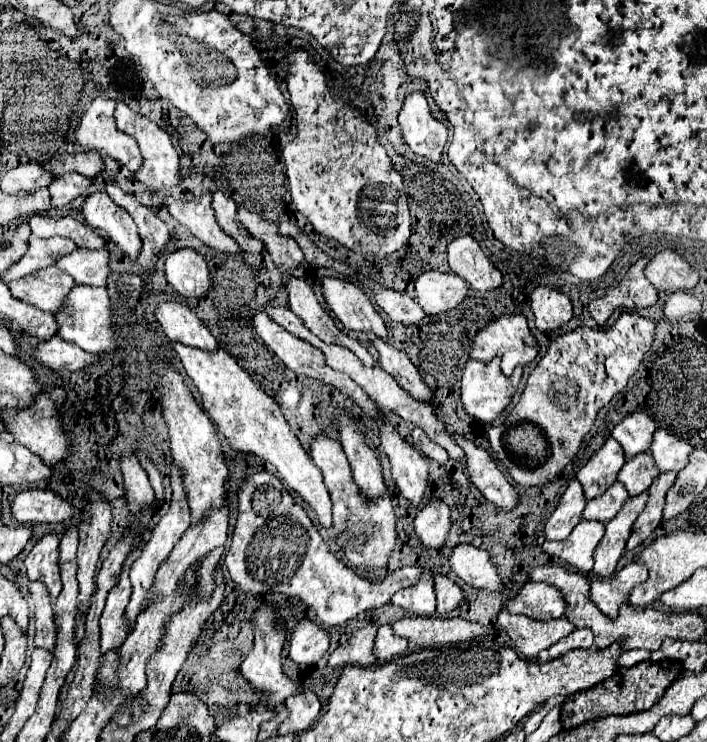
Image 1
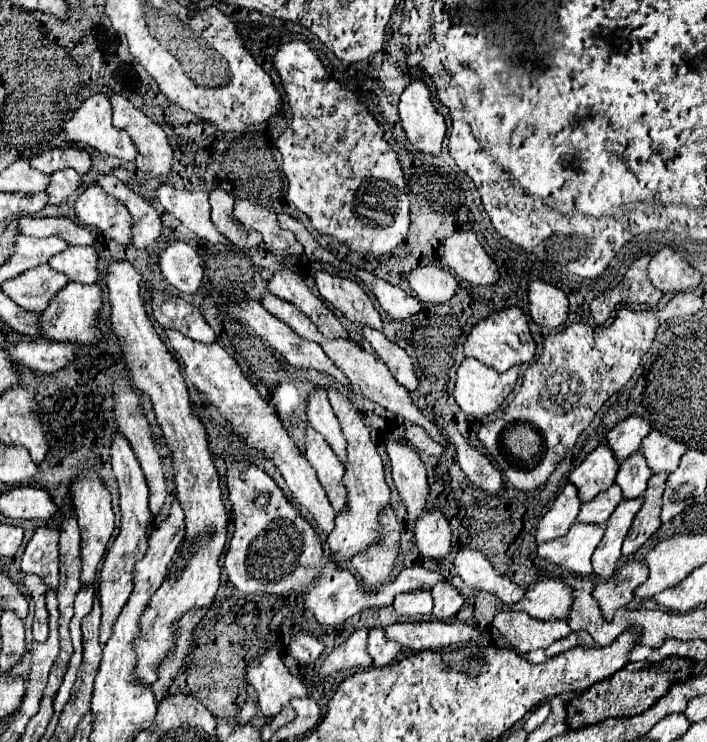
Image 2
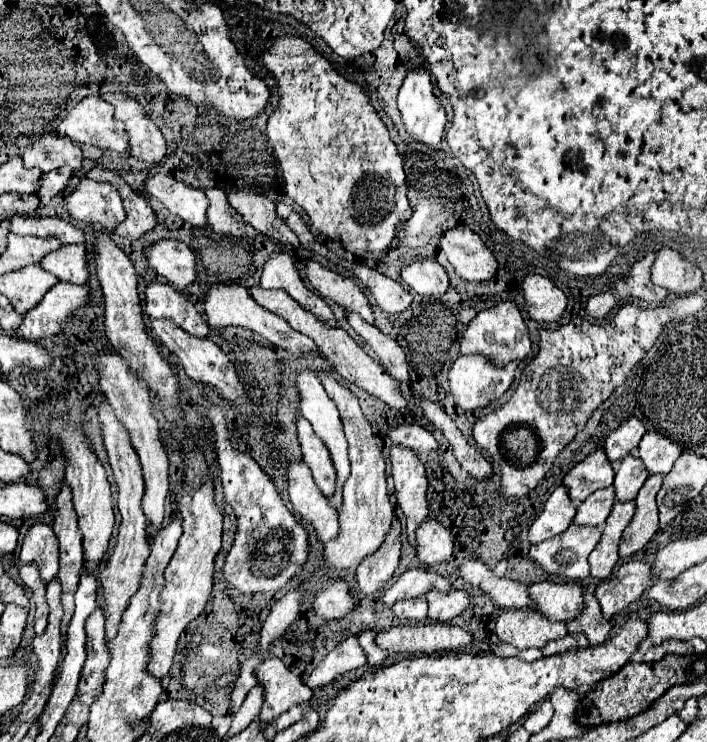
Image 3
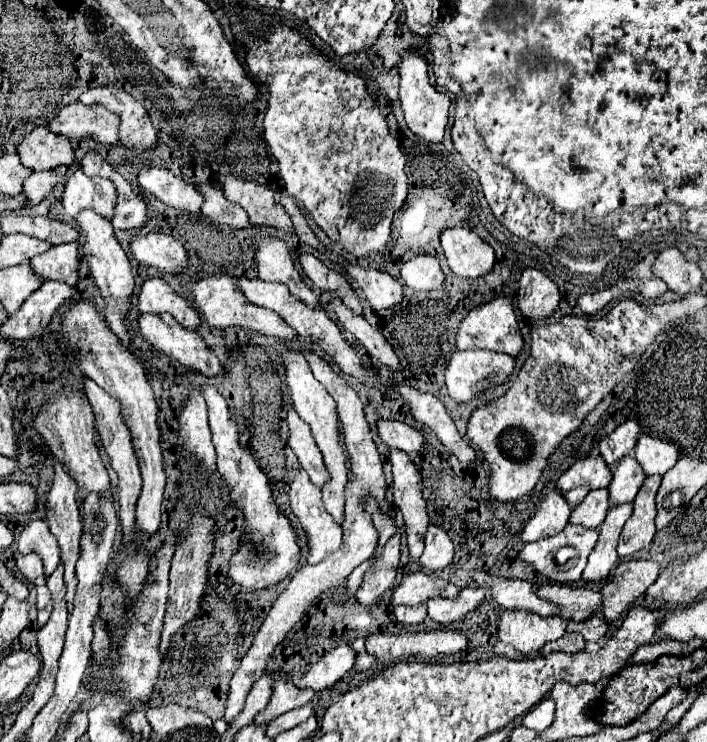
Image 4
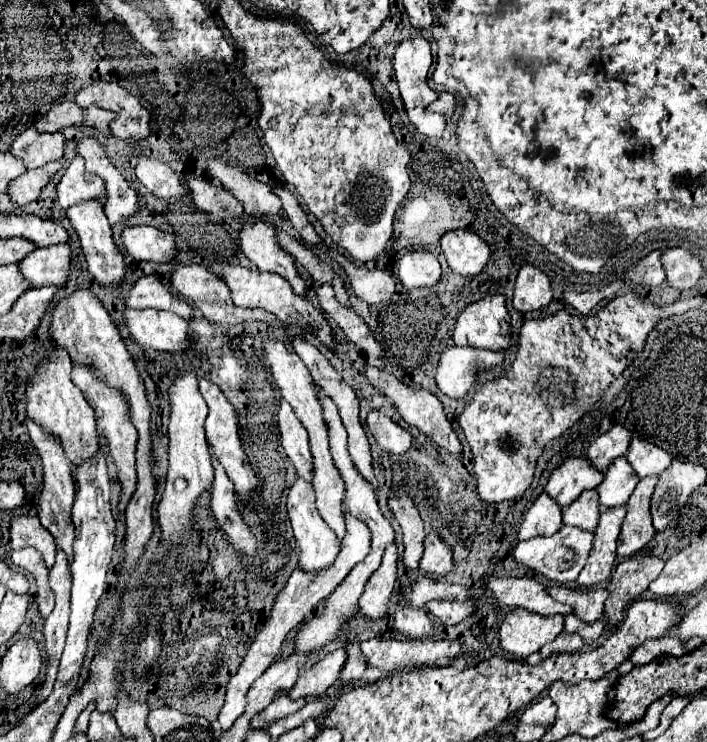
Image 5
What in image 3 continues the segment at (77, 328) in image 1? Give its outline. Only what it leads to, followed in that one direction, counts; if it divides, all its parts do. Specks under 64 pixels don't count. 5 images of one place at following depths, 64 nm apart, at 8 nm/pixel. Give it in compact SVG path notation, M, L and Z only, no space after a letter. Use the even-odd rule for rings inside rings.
M60 282L56 288L50 288L44 300L24 314L22 326L16 330L20 338L40 340L48 336L58 336L64 330L64 324L76 314L78 308L90 302L90 286L78 286Z

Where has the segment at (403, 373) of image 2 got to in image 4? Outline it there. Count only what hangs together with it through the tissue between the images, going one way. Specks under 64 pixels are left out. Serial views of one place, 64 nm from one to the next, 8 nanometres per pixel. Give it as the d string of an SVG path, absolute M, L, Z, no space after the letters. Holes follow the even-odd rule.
M332 296L332 300L330 300L330 308L336 312L342 326L354 334L354 338L368 350L368 354L374 360L378 360L380 364L384 364L392 372L402 370L396 350L376 328L372 328L362 316L356 316L352 310L348 310L336 296Z

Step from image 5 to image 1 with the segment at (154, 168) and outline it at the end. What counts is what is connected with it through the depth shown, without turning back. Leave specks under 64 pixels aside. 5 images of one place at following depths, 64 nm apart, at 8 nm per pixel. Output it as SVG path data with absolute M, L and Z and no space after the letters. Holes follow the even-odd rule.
M204 194L192 202L182 202L168 196L166 206L172 218L184 224L206 246L214 248L216 252L242 254L242 248L216 224L216 216L212 210L212 194Z

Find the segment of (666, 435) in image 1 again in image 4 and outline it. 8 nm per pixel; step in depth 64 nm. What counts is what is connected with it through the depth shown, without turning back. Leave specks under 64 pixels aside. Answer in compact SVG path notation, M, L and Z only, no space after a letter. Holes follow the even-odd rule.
M642 434L636 444L636 460L644 468L646 476L666 474L676 464L678 456L680 450L662 438Z

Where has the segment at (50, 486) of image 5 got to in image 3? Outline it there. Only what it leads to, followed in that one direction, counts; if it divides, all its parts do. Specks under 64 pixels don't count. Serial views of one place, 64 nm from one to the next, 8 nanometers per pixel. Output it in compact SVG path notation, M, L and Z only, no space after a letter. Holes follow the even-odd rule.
M68 484L62 486L56 498L56 516L54 516L54 532L60 540L60 572L58 580L62 584L62 658L66 654L66 630L74 612L74 592L80 582L80 568L84 564L82 550L82 534L78 530L76 512L72 508L72 492Z

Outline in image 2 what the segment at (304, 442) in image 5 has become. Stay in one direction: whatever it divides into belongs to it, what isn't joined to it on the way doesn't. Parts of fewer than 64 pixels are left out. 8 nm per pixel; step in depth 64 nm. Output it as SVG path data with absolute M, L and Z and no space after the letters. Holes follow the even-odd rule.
M306 428L306 458L316 468L318 480L324 486L330 504L336 514L346 510L346 486L344 486L344 464L328 446L324 436L320 436L314 428Z

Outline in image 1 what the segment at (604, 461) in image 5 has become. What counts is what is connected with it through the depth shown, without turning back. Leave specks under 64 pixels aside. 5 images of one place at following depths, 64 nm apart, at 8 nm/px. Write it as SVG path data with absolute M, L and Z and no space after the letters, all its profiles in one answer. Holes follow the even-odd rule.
M632 412L612 430L612 436L622 444L626 456L636 456L650 448L654 430L656 422L646 412Z

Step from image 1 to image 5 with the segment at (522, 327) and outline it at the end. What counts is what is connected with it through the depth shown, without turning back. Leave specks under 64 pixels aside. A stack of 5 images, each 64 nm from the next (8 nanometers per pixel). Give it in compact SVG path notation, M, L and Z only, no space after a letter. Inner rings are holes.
M492 294L466 306L456 320L452 338L456 346L508 350L512 346L512 330L506 296Z

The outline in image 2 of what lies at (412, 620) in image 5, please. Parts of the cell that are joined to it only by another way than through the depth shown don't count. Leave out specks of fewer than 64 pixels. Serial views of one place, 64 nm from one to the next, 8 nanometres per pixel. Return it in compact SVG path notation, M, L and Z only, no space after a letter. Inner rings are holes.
M414 590L414 592L408 592L408 594L398 594L394 598L394 610L406 618L424 618L432 612L432 596L430 596L430 590Z

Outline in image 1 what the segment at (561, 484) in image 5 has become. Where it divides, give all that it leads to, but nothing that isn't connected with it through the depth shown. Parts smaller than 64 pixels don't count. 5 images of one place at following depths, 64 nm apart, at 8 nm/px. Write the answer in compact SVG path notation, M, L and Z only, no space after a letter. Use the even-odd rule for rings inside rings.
M608 438L606 444L576 474L584 488L584 496L590 500L604 494L604 490L616 482L616 476L622 466L624 450L614 438Z

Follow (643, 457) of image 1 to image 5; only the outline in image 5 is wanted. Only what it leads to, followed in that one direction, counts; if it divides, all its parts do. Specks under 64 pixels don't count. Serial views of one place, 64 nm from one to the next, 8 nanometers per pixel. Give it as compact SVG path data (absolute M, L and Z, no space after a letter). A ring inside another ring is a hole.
M624 456L616 458L604 472L602 484L596 488L600 494L600 504L608 506L608 508L624 506L628 502L628 498L632 496L638 482L640 482L640 478L634 472L634 468L630 466L630 462Z

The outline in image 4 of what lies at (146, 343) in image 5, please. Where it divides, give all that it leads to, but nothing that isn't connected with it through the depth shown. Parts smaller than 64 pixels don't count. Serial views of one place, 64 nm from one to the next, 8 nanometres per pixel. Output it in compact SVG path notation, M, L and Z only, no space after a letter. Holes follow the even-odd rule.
M140 314L138 334L146 342L150 342L156 350L160 350L160 352L176 358L190 372L200 372L204 376L222 376L222 374L226 374L226 368L212 354L210 346L204 342L204 338L200 334L192 332L192 330L180 328L180 324L176 324L176 320L172 316L168 316L168 314L162 314L162 316L156 316L156 314Z

